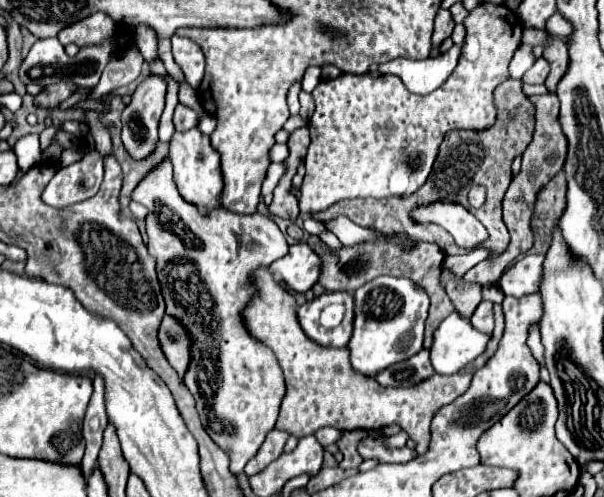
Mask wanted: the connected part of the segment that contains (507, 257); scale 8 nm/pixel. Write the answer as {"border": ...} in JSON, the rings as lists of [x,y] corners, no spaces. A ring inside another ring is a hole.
{"border":[[[553,93],[541,95],[541,97],[529,97],[531,103],[537,107],[537,125],[535,125],[535,135],[531,145],[527,147],[527,151],[523,153],[523,165],[521,165],[521,173],[517,177],[513,177],[505,199],[503,199],[503,221],[511,233],[511,241],[509,247],[494,259],[485,259],[472,269],[467,271],[462,277],[467,282],[477,282],[482,286],[495,284],[502,276],[505,267],[521,253],[527,253],[531,249],[533,243],[533,231],[531,231],[531,215],[533,215],[533,207],[537,201],[539,191],[563,169],[563,163],[567,159],[567,137],[561,131],[559,125],[559,99]]]}

